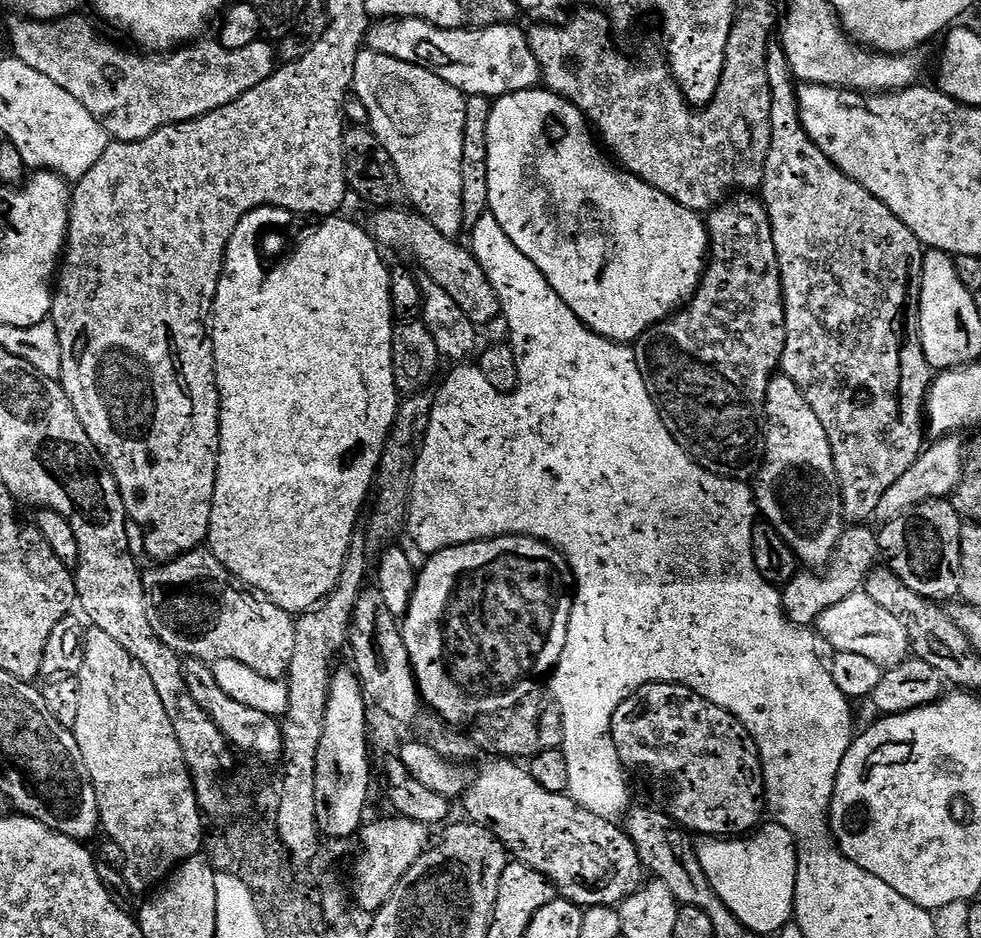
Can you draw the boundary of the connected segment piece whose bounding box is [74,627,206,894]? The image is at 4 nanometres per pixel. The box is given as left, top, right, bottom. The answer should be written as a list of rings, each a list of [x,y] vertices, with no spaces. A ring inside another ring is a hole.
[[[94,627],[88,628],[86,634],[86,650],[84,651],[84,665],[78,677],[80,682],[80,700],[78,709],[78,722],[74,729],[78,750],[82,750],[82,762],[86,762],[86,770],[90,770],[90,782],[94,782],[94,794],[98,798],[98,814],[100,815],[100,827],[107,839],[118,842],[118,847],[126,853],[126,866],[124,876],[129,883],[130,890],[135,894],[148,892],[152,887],[163,885],[180,865],[187,862],[192,856],[202,852],[206,844],[206,823],[205,817],[200,811],[200,803],[196,797],[196,791],[192,785],[192,774],[186,766],[186,758],[182,754],[182,746],[178,742],[178,734],[174,734],[174,726],[170,718],[166,718],[166,706],[162,706],[162,698],[158,698],[158,690],[154,690],[154,682],[150,674],[146,674],[146,666],[142,662],[133,660],[132,656],[110,638],[110,634]]]

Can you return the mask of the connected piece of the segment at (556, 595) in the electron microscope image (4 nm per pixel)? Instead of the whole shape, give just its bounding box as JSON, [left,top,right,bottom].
[402,536,574,726]

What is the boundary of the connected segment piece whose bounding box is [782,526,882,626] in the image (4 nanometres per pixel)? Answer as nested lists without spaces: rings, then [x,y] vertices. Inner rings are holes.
[[[868,526],[845,527],[840,536],[840,547],[836,549],[830,563],[823,571],[797,571],[796,577],[783,585],[784,613],[795,624],[815,625],[820,616],[826,614],[826,610],[830,610],[830,606],[838,606],[838,602],[850,598],[863,589],[864,583],[868,581],[868,575],[877,567],[881,556],[880,538],[875,531],[871,532]]]

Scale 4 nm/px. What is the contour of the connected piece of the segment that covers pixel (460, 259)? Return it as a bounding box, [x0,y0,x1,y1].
[370,207,501,326]

